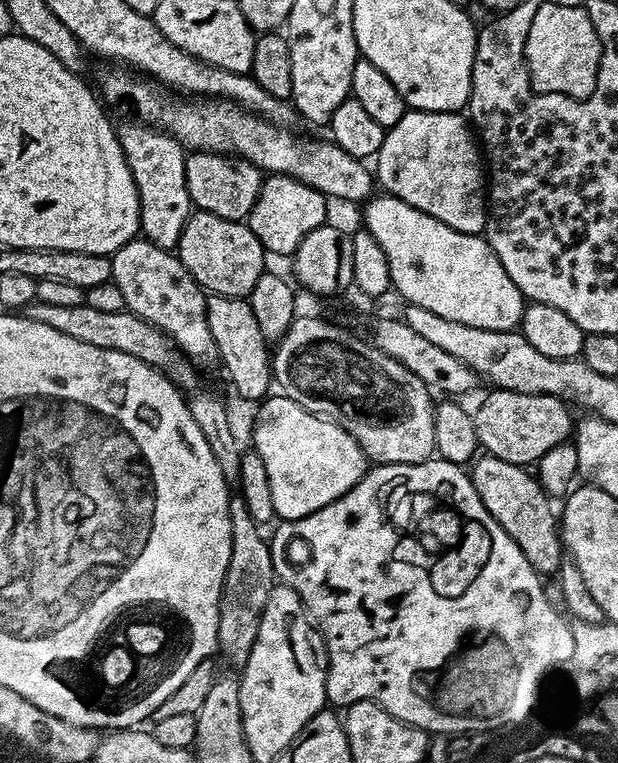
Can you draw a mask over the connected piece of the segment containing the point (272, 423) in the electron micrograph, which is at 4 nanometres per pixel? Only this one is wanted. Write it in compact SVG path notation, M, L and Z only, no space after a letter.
M272 394L259 405L260 424L252 432L251 447L260 453L262 462L270 474L270 494L276 500L276 516L285 521L301 520L342 498L369 471L370 461L364 455L360 444L346 430L339 428L332 420L323 420L308 412L298 402L283 394Z

